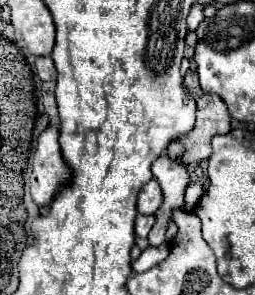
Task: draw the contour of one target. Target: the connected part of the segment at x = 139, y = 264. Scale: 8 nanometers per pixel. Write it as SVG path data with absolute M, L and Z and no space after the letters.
M169 242L161 244L159 248L149 246L149 248L147 248L147 250L143 250L143 252L141 252L141 256L133 262L133 270L135 270L135 272L145 272L145 270L153 268L155 264L159 264L161 260L165 260L165 258L167 258L167 254L169 254Z

